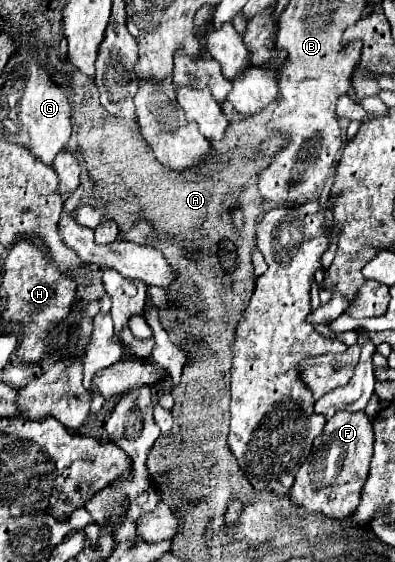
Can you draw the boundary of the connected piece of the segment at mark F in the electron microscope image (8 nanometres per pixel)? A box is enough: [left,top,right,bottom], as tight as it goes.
[291,411,373,519]

